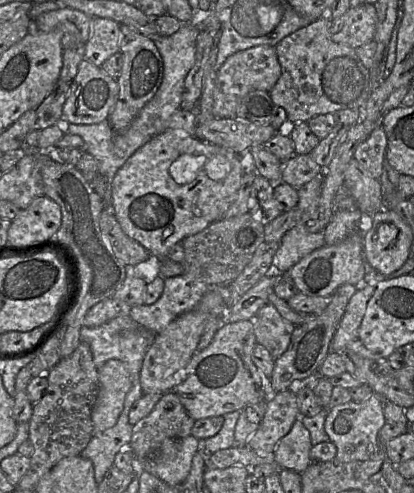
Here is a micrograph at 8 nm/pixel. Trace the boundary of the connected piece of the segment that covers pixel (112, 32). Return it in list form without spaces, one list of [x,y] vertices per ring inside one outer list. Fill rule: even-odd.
[[[94,17],[91,35],[85,43],[85,59],[100,67],[109,57],[120,51],[121,26],[112,19]]]

